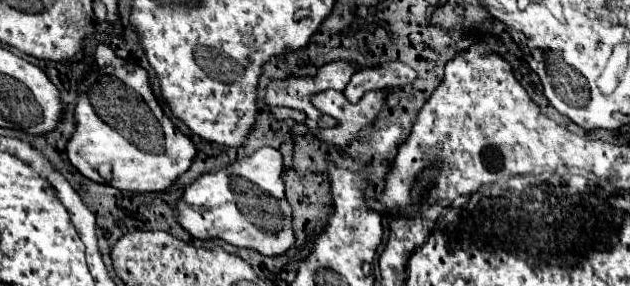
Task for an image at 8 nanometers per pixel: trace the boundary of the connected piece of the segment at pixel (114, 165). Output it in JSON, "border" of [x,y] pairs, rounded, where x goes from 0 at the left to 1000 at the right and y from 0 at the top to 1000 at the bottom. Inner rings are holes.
{"border":[[[159,154],[152,175],[152,224],[159,245],[146,245],[133,280],[127,280],[124,301],[124,364],[121,364],[121,462],[114,469],[105,531],[111,566],[146,636],[171,643],[187,664],[213,671],[213,678],[232,678],[232,671],[263,671],[286,608],[292,608],[305,559],[311,552],[311,510],[305,490],[279,455],[276,427],[257,392],[241,308],[235,252],[203,224],[197,210],[187,210],[175,161]],[[168,217],[187,217],[187,245],[197,252],[197,287],[190,287],[184,266],[168,266],[159,245],[165,245]]]}

